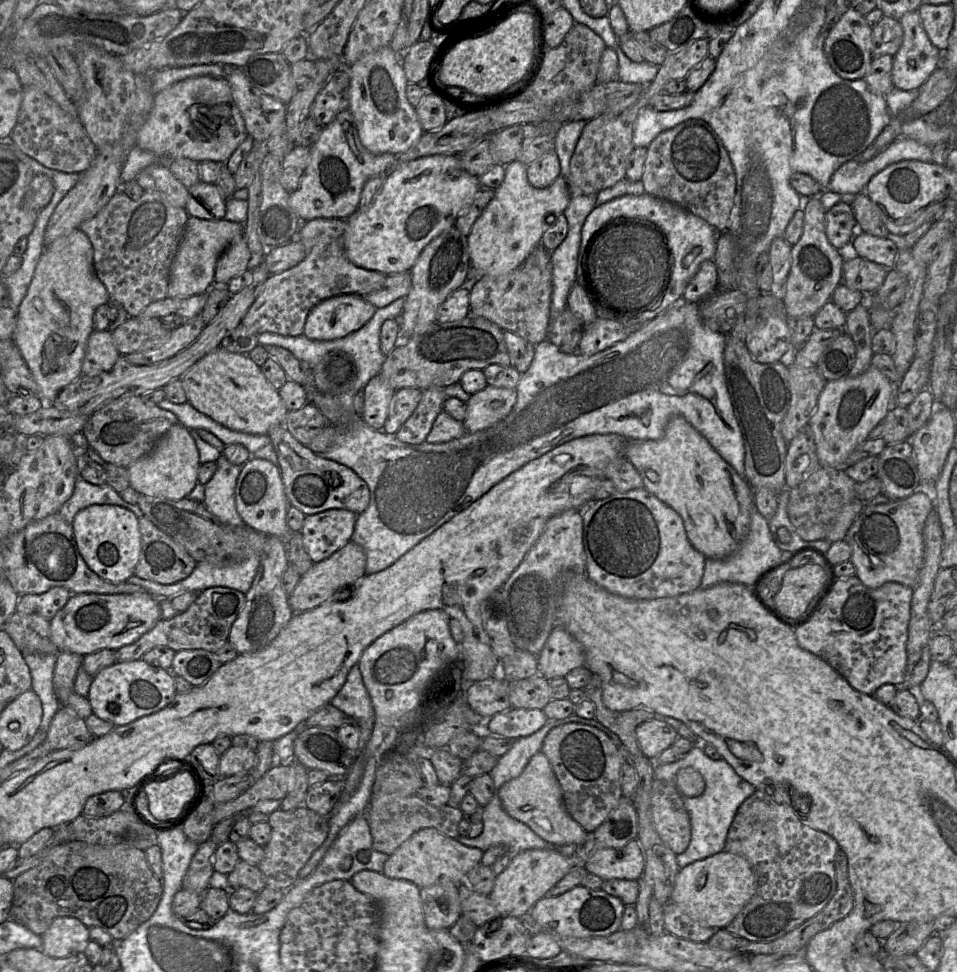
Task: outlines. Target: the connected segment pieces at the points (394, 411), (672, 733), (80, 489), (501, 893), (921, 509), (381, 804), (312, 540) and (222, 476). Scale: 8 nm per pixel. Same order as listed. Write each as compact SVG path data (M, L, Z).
M402 388L395 391L383 431L395 434L417 408L421 396L422 390L418 388Z
M655 717L640 723L636 728L637 742L650 760L655 760L672 746L677 737L678 732L670 724Z
M82 478L77 480L72 496L60 508L59 514L64 520L72 523L79 511L93 504L118 505L133 512L138 519L144 517L138 504L124 501L119 493L107 483L94 485Z
M528 849L512 855L507 868L496 876L494 887L488 895L500 917L520 918L527 914L536 902L545 897L567 873L578 864L584 864L574 856L566 857L547 849Z
M917 490L910 496L878 505L865 504L848 530L845 540L852 549L850 561L855 566L855 575L868 588L878 588L887 582L897 582L913 588L924 559L923 530L929 513L934 509L930 490Z
M385 794L372 795L365 816L370 826L374 849L390 856L403 842L422 828L434 828L451 838L457 839L459 836L458 824L463 819L464 813L460 807L448 804L432 806L416 794L410 796Z
M341 508L305 516L300 533L314 563L328 558L351 541L357 516L355 512Z
M223 455L217 459L216 464L215 474L204 484L204 505L222 523L244 526L235 504L235 488L242 466L231 464Z

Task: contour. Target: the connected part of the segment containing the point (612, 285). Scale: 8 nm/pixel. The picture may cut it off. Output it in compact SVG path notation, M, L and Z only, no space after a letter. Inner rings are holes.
M647 193L625 195L597 205L587 216L581 231L576 283L584 288L597 317L626 322L646 312L664 312L683 300L683 293L700 265L713 260L717 229L688 210Z

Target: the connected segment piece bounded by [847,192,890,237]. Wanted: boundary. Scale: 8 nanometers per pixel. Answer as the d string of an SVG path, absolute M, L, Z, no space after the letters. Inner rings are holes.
M860 192L847 199L854 212L858 231L878 237L889 237L890 233L882 220L881 212L866 192Z

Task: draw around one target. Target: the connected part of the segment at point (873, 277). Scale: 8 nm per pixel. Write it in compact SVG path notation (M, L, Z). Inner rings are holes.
M862 257L844 260L842 284L851 290L875 292L883 284L888 269Z

